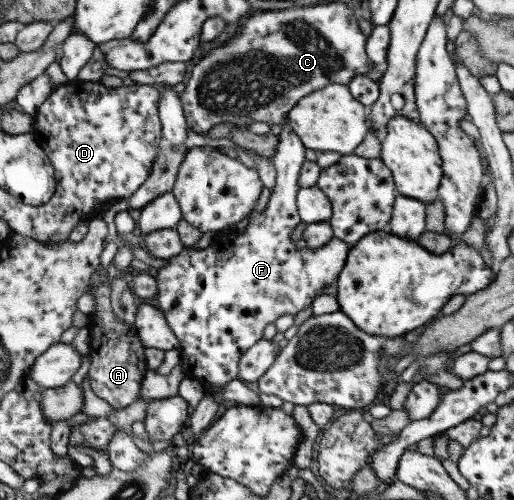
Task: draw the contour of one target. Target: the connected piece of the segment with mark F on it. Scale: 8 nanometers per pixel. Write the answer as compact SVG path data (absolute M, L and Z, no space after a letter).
M283 117L277 134L277 147L272 156L275 168L275 186L269 194L265 208L254 217L249 217L249 222L243 233L236 236L225 249L215 242L204 249L194 250L192 247L183 248L175 257L164 259L165 265L157 269L155 281L157 284L157 307L163 313L167 326L171 328L179 342L179 363L184 380L202 383L206 393L212 397L217 405L223 400L210 393L221 393L221 387L237 378L237 364L241 354L249 349L258 339L265 325L273 323L277 317L285 313L296 314L297 311L311 306L312 301L321 293L325 285L331 285L339 275L349 246L341 239L334 238L331 244L315 249L296 249L295 242L291 240L291 233L296 225L301 222L295 205L297 195L297 179L301 167L305 162L304 148L301 140L287 127L287 119Z

